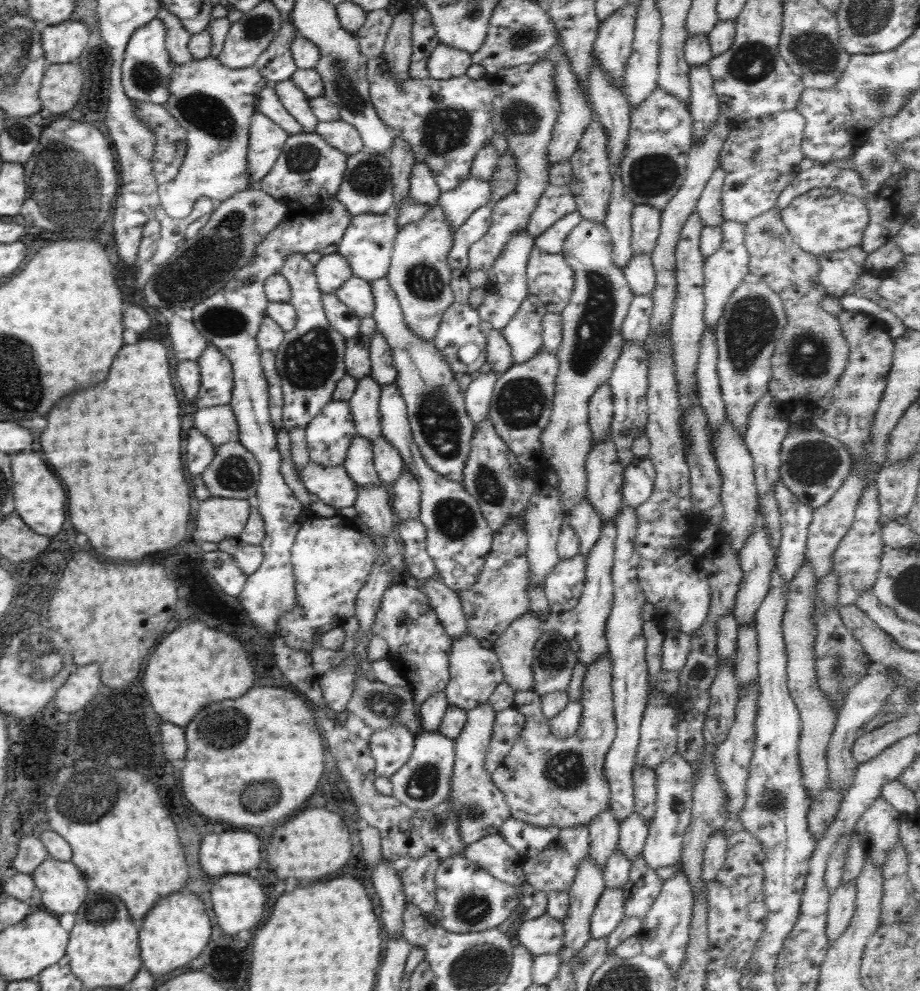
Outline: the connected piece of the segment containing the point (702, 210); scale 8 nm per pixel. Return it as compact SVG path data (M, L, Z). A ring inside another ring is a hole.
M722 167L714 169L712 176L708 179L696 205L696 212L699 214L704 226L721 226L726 221L723 217L721 203L721 188L725 181L725 172Z

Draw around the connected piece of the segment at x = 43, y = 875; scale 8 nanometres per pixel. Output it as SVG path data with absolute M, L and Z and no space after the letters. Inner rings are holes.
M48 856L31 874L46 910L60 916L76 914L88 894L85 878L70 861Z

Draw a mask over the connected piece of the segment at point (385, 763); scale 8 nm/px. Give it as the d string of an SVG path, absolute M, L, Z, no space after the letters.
M392 725L387 729L374 731L368 740L377 777L391 777L408 762L414 748L413 731L406 730L404 725Z

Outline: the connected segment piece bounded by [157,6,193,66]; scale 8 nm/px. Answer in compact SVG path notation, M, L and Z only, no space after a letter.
M160 6L157 17L166 27L166 48L168 49L173 64L188 64L193 56L188 50L191 34L188 33L180 19L166 8Z

